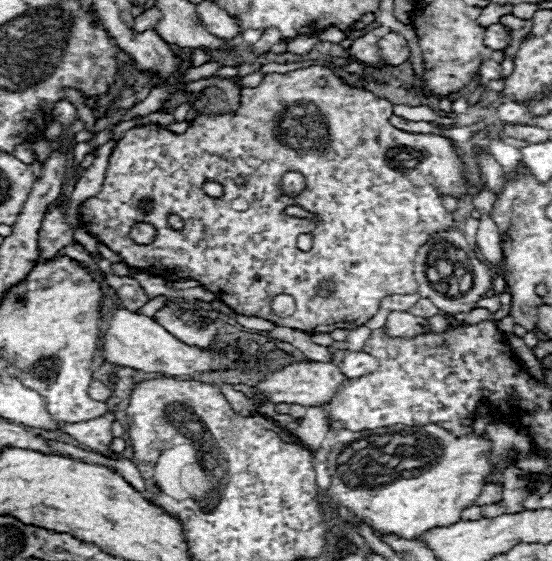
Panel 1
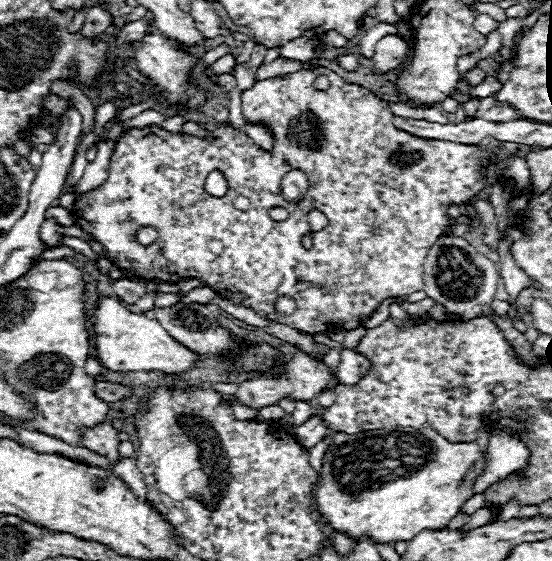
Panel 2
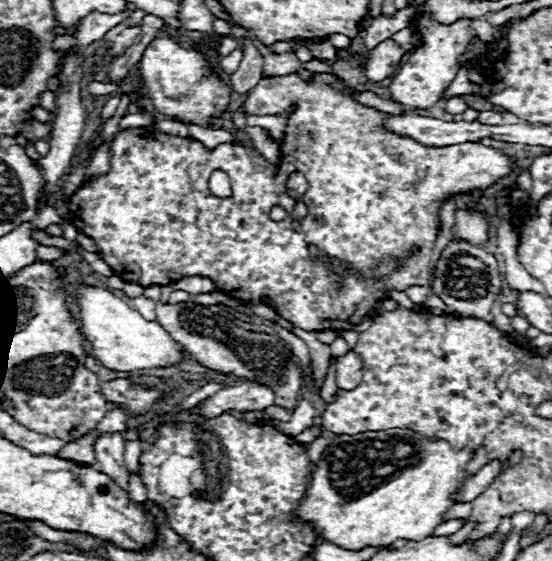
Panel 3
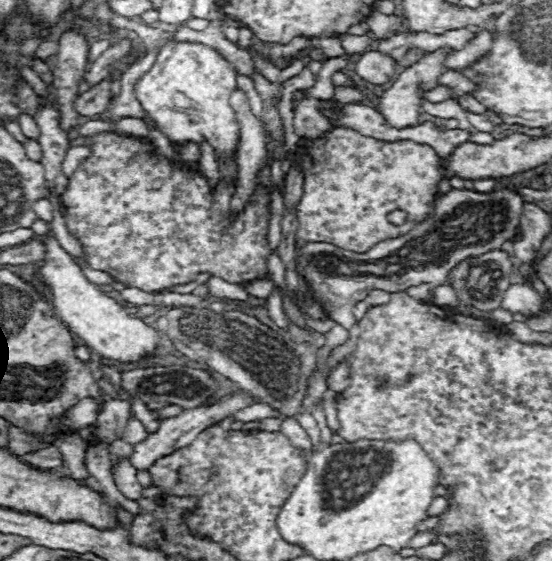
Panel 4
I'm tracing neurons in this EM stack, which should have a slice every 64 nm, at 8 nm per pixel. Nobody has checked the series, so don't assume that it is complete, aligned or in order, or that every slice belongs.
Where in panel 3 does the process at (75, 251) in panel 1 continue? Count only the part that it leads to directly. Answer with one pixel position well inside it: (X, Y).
(44, 254)

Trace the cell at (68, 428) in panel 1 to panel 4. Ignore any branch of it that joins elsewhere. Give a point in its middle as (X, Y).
(126, 477)

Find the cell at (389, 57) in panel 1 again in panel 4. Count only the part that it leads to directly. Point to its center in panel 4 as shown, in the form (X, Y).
(373, 67)

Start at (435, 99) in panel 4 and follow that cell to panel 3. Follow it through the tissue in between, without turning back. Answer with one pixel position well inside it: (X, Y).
(462, 86)

